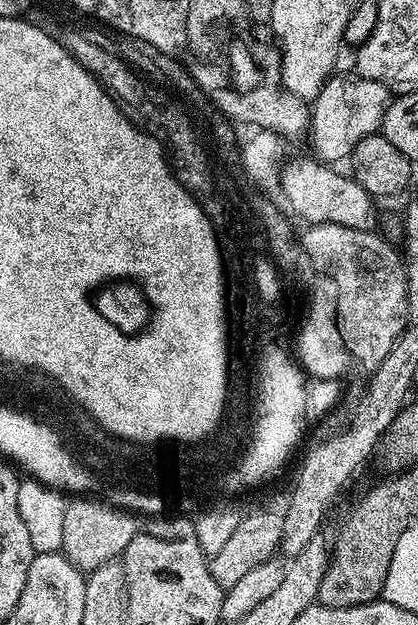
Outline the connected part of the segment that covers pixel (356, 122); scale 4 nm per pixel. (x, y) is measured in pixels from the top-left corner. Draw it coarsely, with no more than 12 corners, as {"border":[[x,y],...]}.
{"border":[[349,73],[312,100],[308,139],[319,162],[349,159],[381,131],[384,84]]}

